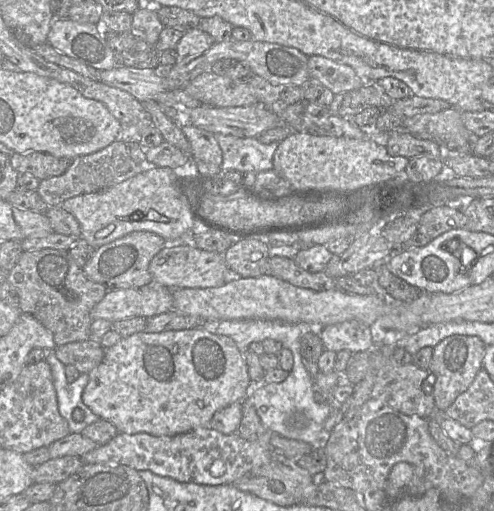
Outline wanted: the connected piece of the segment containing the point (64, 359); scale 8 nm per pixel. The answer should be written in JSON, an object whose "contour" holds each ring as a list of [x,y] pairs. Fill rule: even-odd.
{"contour":[[[76,341],[57,346],[55,356],[64,365],[73,365],[81,374],[87,374],[103,360],[104,348],[99,342]]]}

